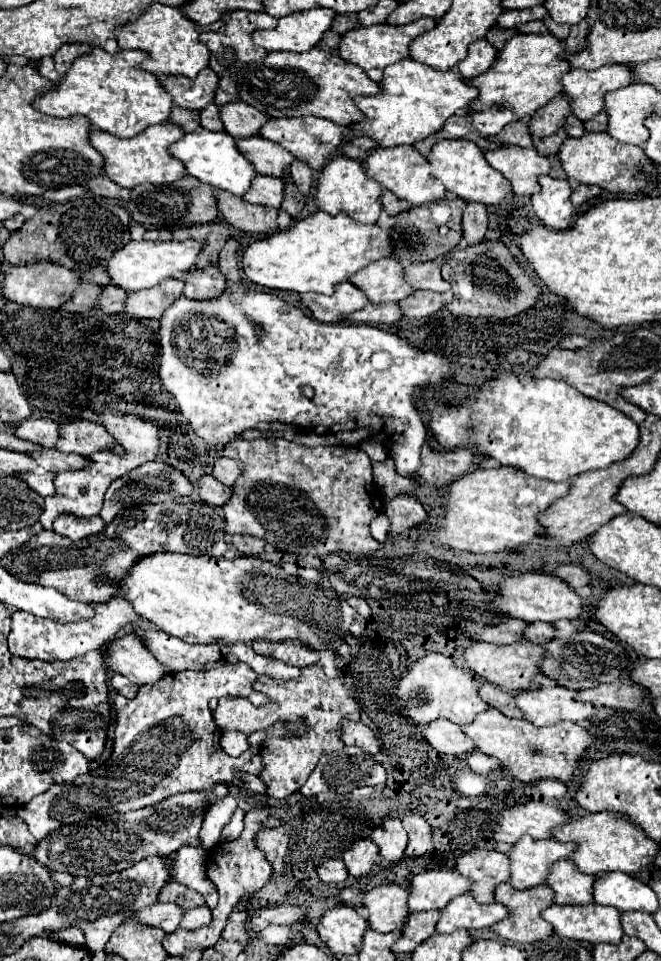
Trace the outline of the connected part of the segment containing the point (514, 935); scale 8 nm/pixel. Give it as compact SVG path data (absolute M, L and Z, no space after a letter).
M508 882L498 886L494 890L494 900L502 906L506 906L510 910L508 918L490 926L490 930L500 936L502 940L510 942L510 944L528 944L528 942L538 942L538 940L544 940L548 934L552 934L552 926L540 916L540 912L548 906L552 906L552 890L546 886L546 884L540 884L540 886L534 886L534 888L528 888L528 890L514 890Z

